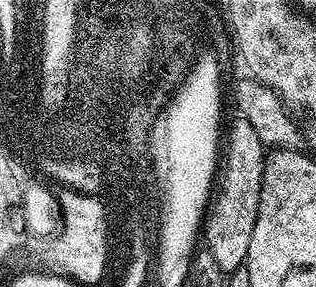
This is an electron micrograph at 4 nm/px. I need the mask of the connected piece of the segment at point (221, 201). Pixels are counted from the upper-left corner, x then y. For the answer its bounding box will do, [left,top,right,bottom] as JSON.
[203,119,266,271]

